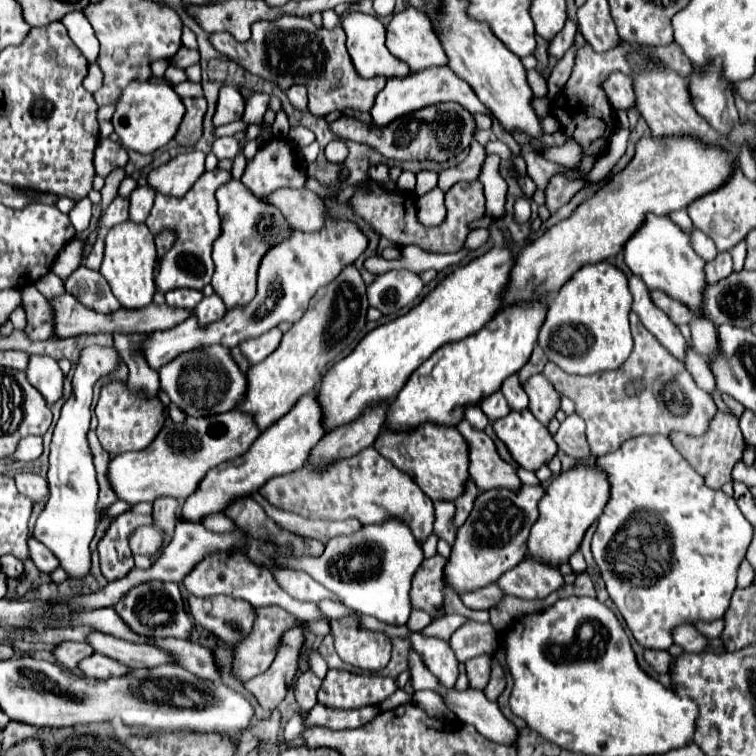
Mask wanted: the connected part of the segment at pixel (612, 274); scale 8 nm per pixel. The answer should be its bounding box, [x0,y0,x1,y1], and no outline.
[538,261,632,375]

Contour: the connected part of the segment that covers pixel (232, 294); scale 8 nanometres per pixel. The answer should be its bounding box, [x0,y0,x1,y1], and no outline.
[212,179,292,309]

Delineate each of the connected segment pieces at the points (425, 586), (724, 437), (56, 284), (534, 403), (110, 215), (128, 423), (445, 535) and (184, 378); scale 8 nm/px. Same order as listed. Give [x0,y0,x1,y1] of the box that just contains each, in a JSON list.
[[410,555,488,623],[670,411,744,489],[34,271,66,299],[522,373,560,425],[98,197,128,237],[96,383,164,457],[433,501,457,547],[158,345,248,417]]

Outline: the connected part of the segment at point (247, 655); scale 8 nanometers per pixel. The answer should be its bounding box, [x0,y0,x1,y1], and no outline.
[232,607,304,681]

